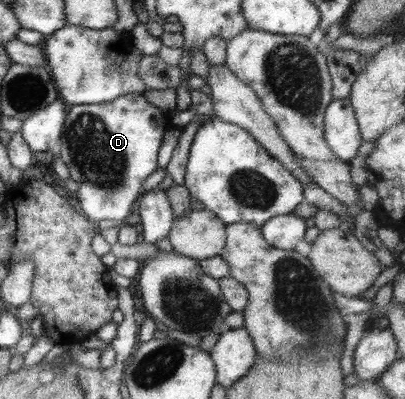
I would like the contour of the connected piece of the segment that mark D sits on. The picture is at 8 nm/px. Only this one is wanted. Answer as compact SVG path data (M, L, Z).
M139 93L119 96L102 104L81 104L68 108L57 151L69 168L70 178L80 184L76 193L85 216L98 223L101 220L117 220L119 224L130 216L133 204L144 193L141 187L143 180L159 168L157 153L165 132L177 128L173 125L171 114L173 109L158 108Z

